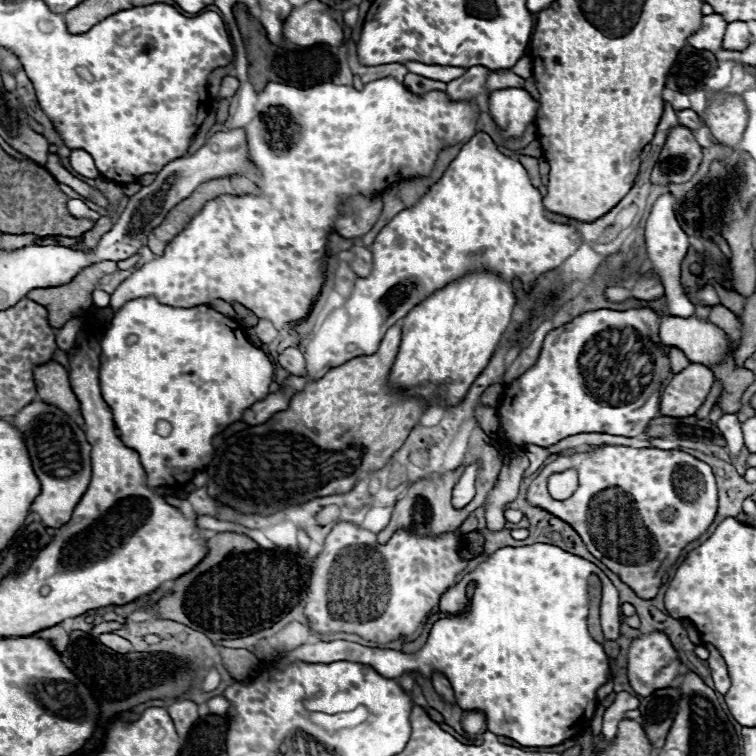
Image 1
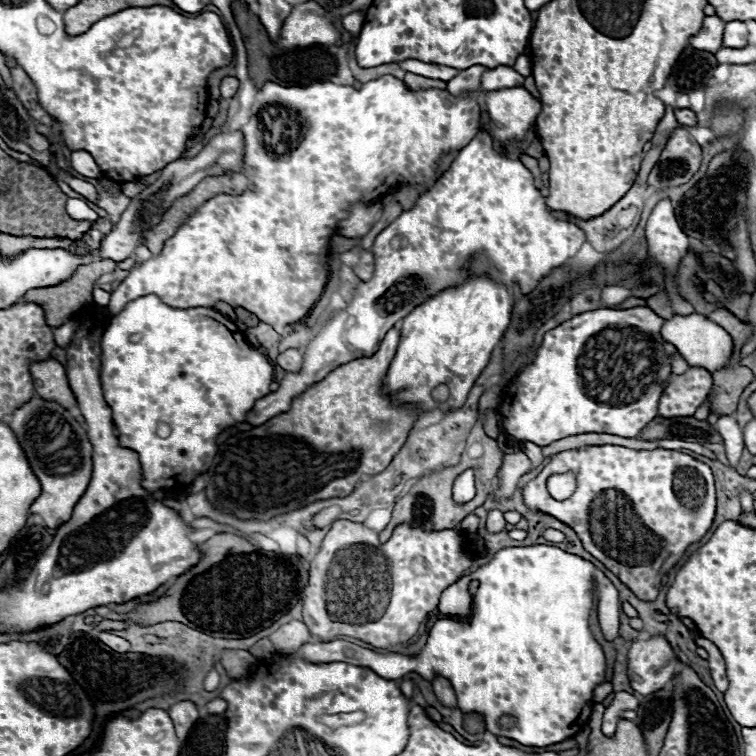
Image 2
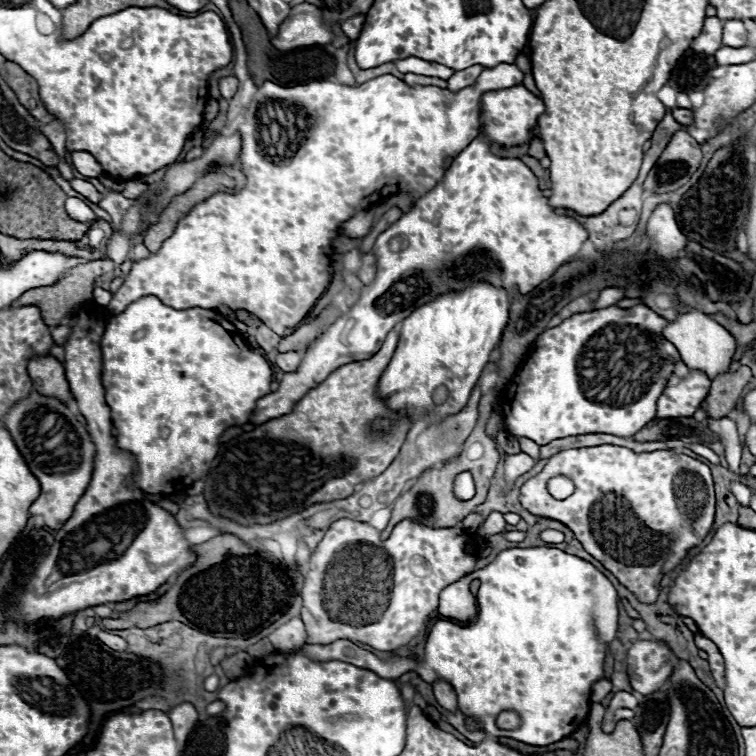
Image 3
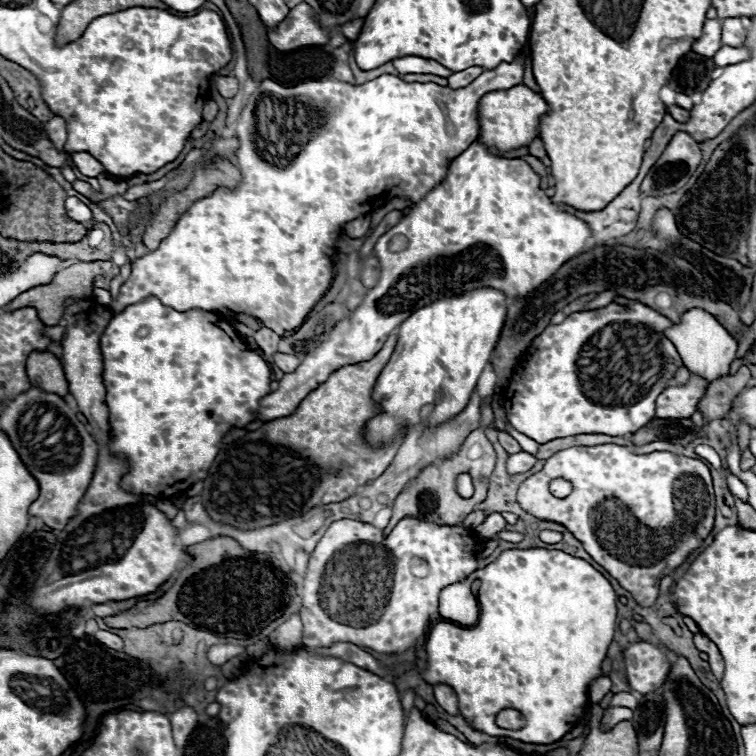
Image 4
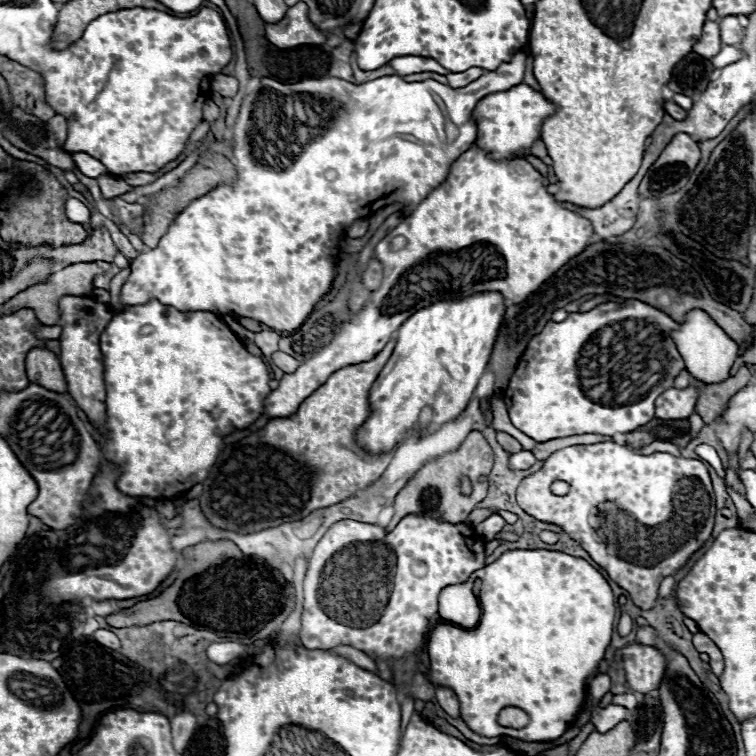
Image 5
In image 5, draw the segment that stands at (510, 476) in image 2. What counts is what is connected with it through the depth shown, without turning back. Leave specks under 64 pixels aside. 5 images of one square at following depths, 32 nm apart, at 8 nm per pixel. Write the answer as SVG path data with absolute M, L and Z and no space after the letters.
M528 450L510 456L510 466L516 468L516 470L528 470L534 462L536 462L536 458L534 458L532 452L528 452Z

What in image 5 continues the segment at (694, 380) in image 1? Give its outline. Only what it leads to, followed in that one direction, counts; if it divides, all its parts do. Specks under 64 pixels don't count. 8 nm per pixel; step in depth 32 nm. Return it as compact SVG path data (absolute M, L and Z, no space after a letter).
M688 386L686 390L670 388L656 398L656 418L660 420L684 420L694 412L696 388Z

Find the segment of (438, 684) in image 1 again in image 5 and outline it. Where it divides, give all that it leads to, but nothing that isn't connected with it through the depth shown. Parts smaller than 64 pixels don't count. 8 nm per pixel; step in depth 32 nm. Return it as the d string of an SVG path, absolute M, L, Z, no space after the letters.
M438 686L436 698L438 698L438 702L440 702L440 706L444 708L446 714L450 714L452 718L458 718L460 716L460 712L458 712L458 698L456 698L456 694L450 688Z

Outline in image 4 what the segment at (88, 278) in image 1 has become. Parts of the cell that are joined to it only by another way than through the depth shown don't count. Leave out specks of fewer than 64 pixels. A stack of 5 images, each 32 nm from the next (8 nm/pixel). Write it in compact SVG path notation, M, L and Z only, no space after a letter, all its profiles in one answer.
M96 260L96 262L78 262L70 268L64 268L60 270L50 284L42 284L42 286L34 286L26 292L22 292L20 296L16 296L12 302L8 302L2 312L12 312L12 310L18 310L18 308L24 308L24 306L30 306L30 308L36 308L38 312L38 318L46 324L46 326L56 326L62 318L62 312L64 312L64 300L66 298L90 298L92 296L92 290L94 290L94 278L100 276L100 274L106 274L112 270L112 262L108 260Z

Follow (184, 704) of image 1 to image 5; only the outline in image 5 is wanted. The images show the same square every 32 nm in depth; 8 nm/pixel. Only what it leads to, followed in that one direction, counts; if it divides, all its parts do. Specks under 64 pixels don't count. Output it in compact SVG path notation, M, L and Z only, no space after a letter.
M190 712L176 714L172 720L172 744L176 752L182 752L196 732L196 718Z

